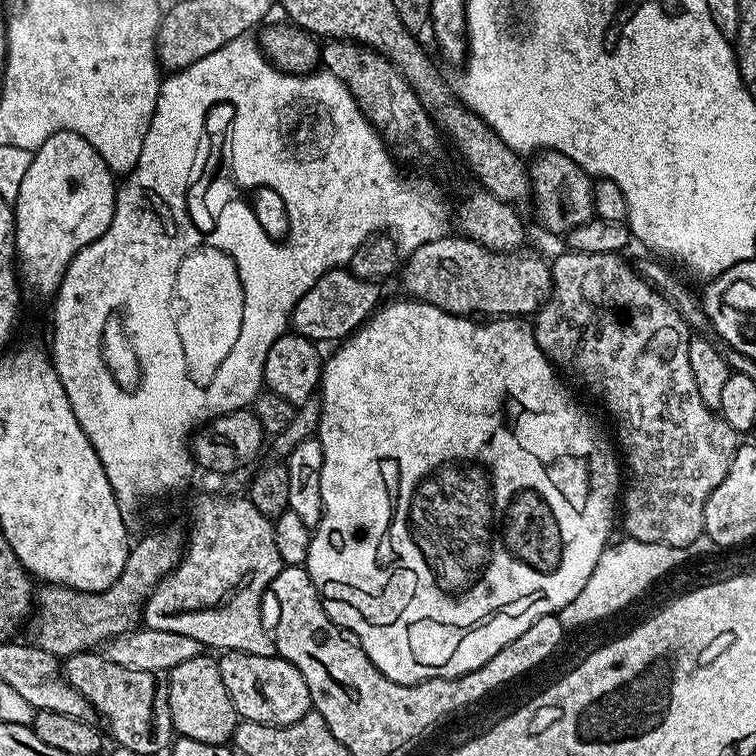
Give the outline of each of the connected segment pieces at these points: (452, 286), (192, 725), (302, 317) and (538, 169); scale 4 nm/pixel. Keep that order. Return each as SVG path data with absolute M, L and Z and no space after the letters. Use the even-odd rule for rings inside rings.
M446 234L441 240L431 240L407 255L402 276L404 272L404 288L408 291L405 293L411 299L438 306L455 316L471 317L475 314L480 318L528 318L539 312L552 297L552 269L547 259L544 261L529 250L492 252L463 235L452 235Z
M207 655L195 656L172 668L168 680L168 709L172 730L177 737L194 738L194 742L228 744L241 719L226 690L226 682L222 682L219 659L211 660Z
M347 267L332 268L294 306L290 321L291 331L297 332L310 341L343 341L365 323L381 303L380 292L371 280L358 278ZM380 300L380 301L379 301Z
M544 150L530 164L532 182L531 203L536 203L536 216L548 232L566 234L596 216L596 190L593 177L578 162L566 158L566 154Z

